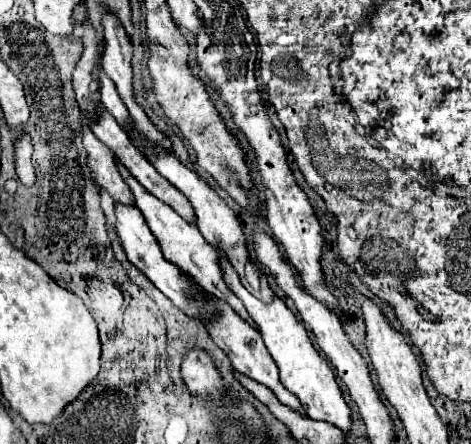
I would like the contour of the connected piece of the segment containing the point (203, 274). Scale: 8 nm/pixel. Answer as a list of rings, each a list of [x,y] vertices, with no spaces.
[[[115,160],[115,164],[117,164],[123,180],[125,180],[127,186],[131,188],[131,192],[133,192],[133,196],[135,196],[135,204],[139,206],[139,210],[141,210],[141,214],[143,214],[149,230],[151,230],[151,234],[157,238],[157,242],[159,242],[165,258],[169,258],[169,262],[173,262],[175,266],[179,266],[181,270],[185,270],[185,272],[187,272],[201,288],[205,288],[209,294],[215,294],[217,298],[229,302],[229,304],[237,310],[237,314],[239,314],[239,316],[245,316],[245,320],[249,322],[249,316],[245,314],[245,308],[241,306],[241,302],[237,302],[237,298],[233,298],[233,294],[229,294],[225,282],[221,280],[221,268],[215,268],[215,266],[217,266],[217,254],[213,254],[213,246],[211,246],[209,242],[205,242],[205,238],[201,236],[201,232],[199,232],[195,226],[189,226],[189,222],[185,222],[171,206],[167,206],[167,204],[163,204],[161,200],[153,198],[153,194],[149,194],[149,192],[133,178],[133,174],[129,174],[129,170],[125,170],[125,166],[123,166],[119,160]]]

